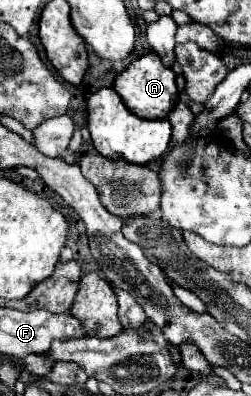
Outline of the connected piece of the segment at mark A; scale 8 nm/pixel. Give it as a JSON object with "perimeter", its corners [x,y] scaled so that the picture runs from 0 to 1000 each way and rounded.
{"perimeter":[[[594,131],[546,152],[530,152],[506,177],[490,177],[466,197],[458,197],[458,212],[450,212],[458,232],[490,247],[498,268],[562,293],[562,298],[594,298],[594,303],[618,303],[618,298],[665,298],[665,288],[697,273],[705,253],[713,253],[713,232],[705,232],[705,212],[697,212],[697,187],[689,177],[657,172],[633,152],[633,141],[618,131]]]}

